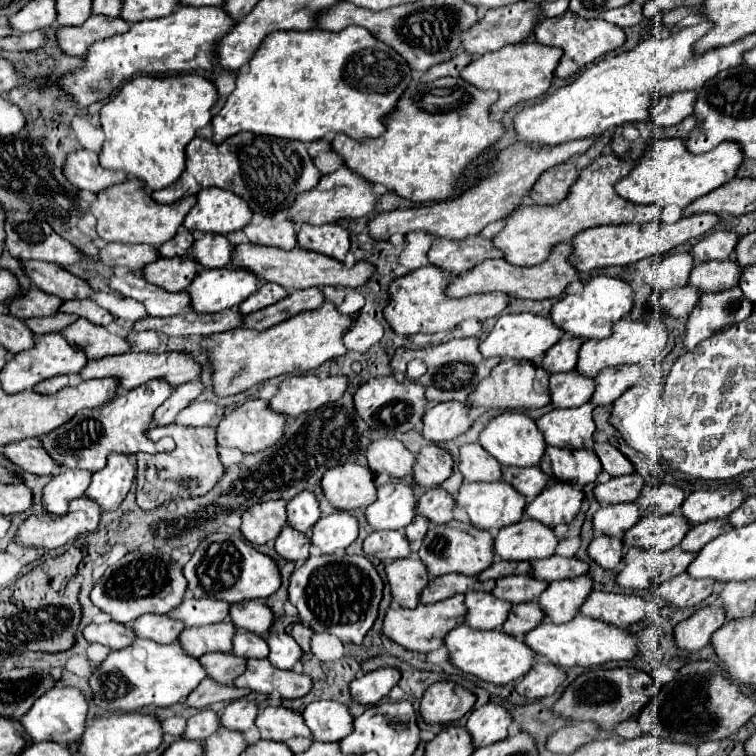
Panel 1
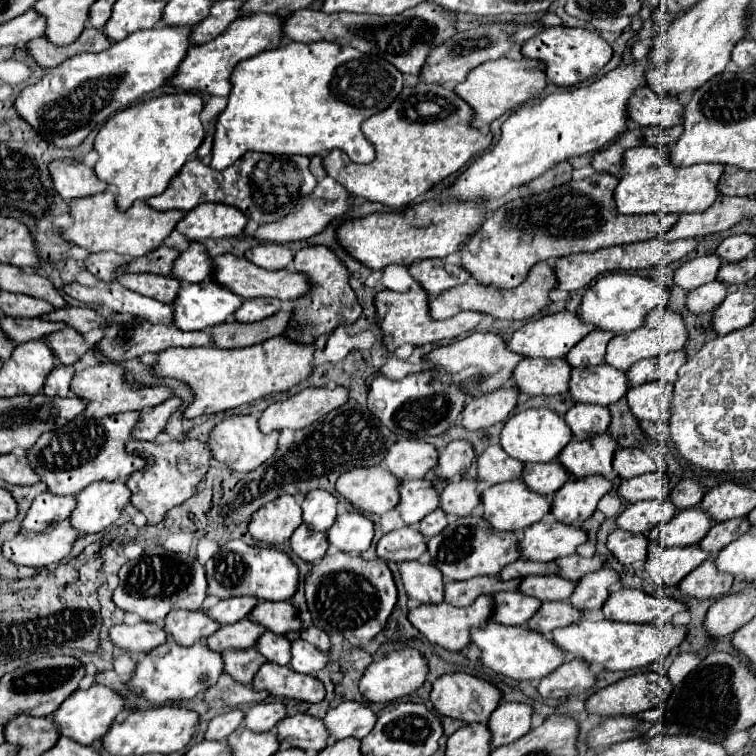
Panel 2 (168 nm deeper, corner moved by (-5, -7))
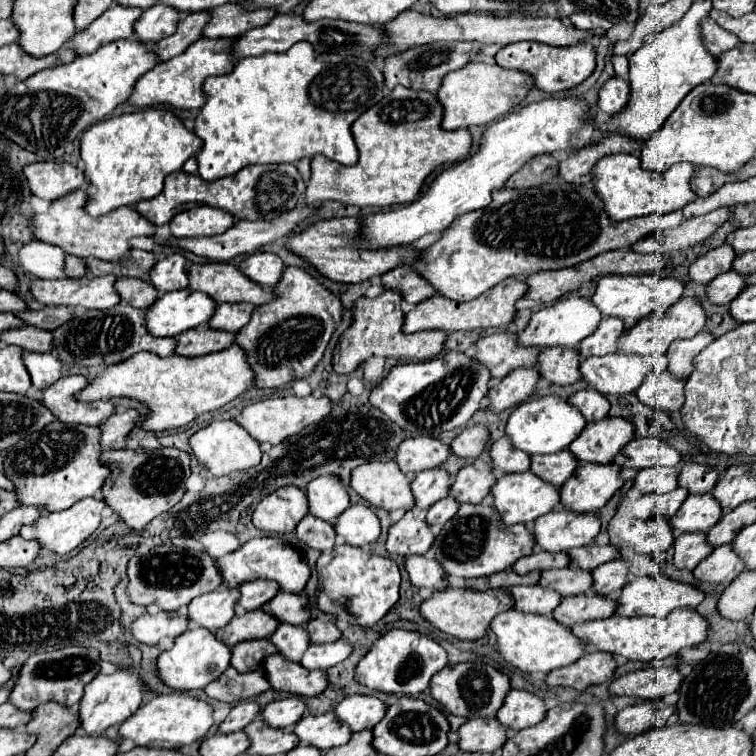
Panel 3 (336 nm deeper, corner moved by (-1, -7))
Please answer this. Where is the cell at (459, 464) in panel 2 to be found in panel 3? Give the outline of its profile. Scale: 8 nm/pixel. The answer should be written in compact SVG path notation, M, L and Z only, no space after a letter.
M475 423L471 427L465 427L451 443L451 449L455 455L459 457L473 457L477 459L481 455L481 451L485 449L485 445L489 443L489 429L487 425L481 425L481 423Z

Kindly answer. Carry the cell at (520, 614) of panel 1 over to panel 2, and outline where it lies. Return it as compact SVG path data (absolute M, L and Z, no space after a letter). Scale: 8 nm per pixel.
M567 601L557 603L543 603L539 611L527 621L527 627L531 631L541 631L541 635L549 635L557 627L565 627L581 619L577 611L571 611L571 605Z

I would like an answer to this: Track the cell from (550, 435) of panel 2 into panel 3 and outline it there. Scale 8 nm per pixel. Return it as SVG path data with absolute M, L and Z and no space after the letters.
M547 395L547 397L529 399L517 405L509 415L505 431L515 447L535 455L535 453L557 453L569 447L579 437L585 425L587 425L585 417L567 399L559 395Z

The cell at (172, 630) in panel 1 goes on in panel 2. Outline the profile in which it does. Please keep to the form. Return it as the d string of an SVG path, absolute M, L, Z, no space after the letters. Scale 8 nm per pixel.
M171 611L163 621L163 629L167 641L187 647L215 633L219 625L213 619L207 619L201 611Z

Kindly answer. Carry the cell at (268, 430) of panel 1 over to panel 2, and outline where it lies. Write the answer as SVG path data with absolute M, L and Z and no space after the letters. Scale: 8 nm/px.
M237 415L237 417L229 417L213 427L211 437L209 437L209 447L211 447L211 453L215 459L227 463L235 471L247 473L247 471L257 469L261 463L265 463L277 451L277 439L279 439L279 433L275 433L275 431L269 435L259 431L257 417Z

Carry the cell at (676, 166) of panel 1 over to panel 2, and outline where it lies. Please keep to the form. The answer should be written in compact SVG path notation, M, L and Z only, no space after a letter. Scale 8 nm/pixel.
M633 147L623 157L623 177L615 189L615 205L619 213L693 213L711 207L719 195L717 185L725 165L701 163L691 167L675 167L667 151L657 147Z

